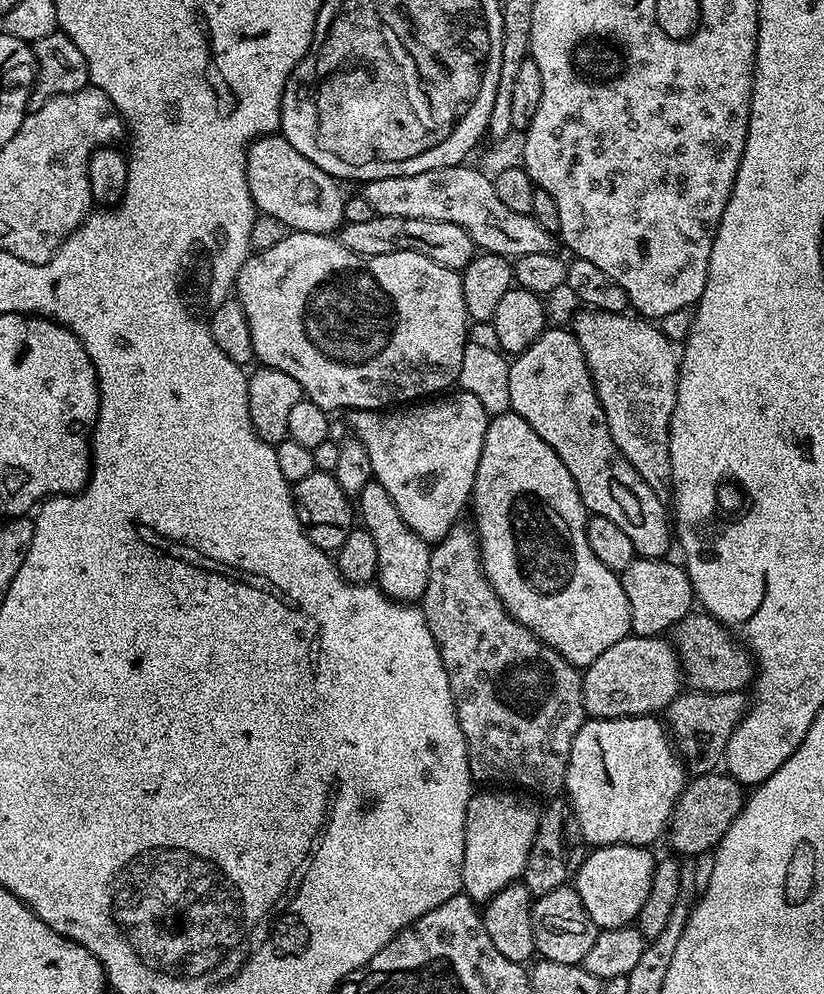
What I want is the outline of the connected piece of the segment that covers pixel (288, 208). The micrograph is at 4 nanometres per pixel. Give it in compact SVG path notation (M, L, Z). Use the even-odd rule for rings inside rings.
M279 134L261 136L248 147L246 174L257 213L278 218L278 222L291 231L327 236L345 223L346 192L340 189L343 188L341 181L314 166L310 158L302 158L302 154Z

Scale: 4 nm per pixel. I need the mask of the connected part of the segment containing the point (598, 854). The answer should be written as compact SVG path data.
M606 844L596 846L574 872L574 887L586 906L586 914L594 918L597 928L627 928L635 921L637 914L650 894L652 872L656 860L647 847L639 844Z

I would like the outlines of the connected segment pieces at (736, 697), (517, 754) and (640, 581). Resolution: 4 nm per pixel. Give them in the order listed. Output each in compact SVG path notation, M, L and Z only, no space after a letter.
M695 690L681 691L680 695L666 709L666 727L668 735L674 741L674 747L687 771L692 776L705 776L707 772L715 772L721 767L724 751L728 749L730 734L740 724L746 711L744 692L698 692Z
M457 522L454 527L442 538L430 554L430 578L426 582L426 590L422 601L422 611L426 622L430 626L430 634L434 634L434 642L440 651L442 666L446 666L446 678L450 682L450 690L454 698L454 706L458 714L458 722L462 726L462 734L468 751L468 765L472 771L473 781L497 780L500 786L515 786L517 789L525 788L528 792L537 792L543 798L556 798L564 792L564 779L566 778L566 766L570 762L570 746L574 742L574 734L584 725L586 713L582 702L582 682L584 681L581 669L576 668L558 650L554 650L548 644L543 644L526 626L522 626L502 606L502 602L496 596L496 591L490 586L490 582L484 577L484 567L480 565L480 545L476 533L464 522Z
M637 558L625 572L619 573L622 590L626 590L626 602L630 602L630 618L632 619L632 632L637 636L665 635L664 631L675 629L676 623L686 618L694 608L694 593L688 572L679 563L671 564L671 559L661 558L649 560Z

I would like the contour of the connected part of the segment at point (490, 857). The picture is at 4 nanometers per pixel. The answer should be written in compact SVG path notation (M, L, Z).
M512 790L477 791L466 806L466 850L462 866L462 892L474 902L493 900L508 884L523 877L526 858L534 842L540 817Z

